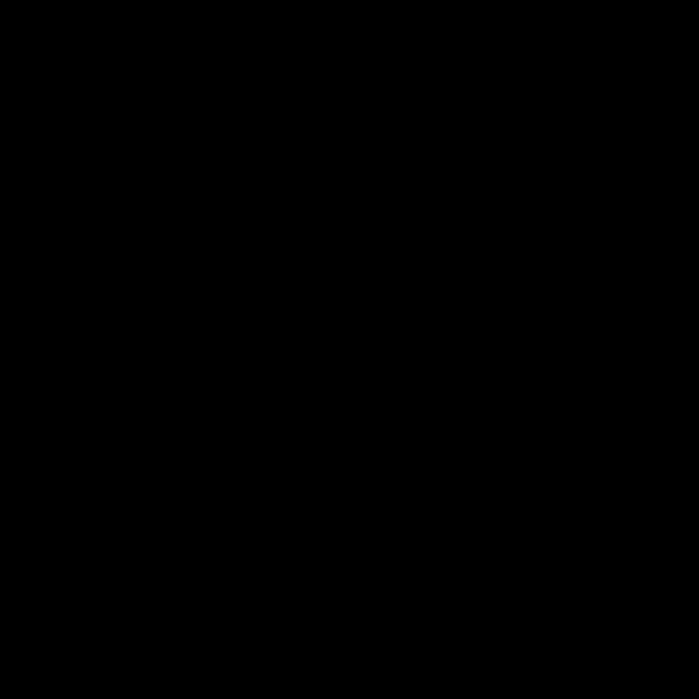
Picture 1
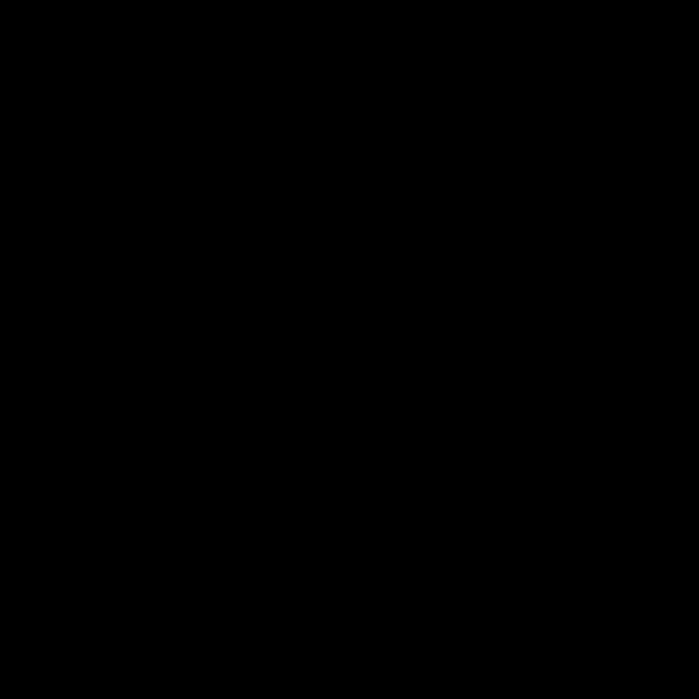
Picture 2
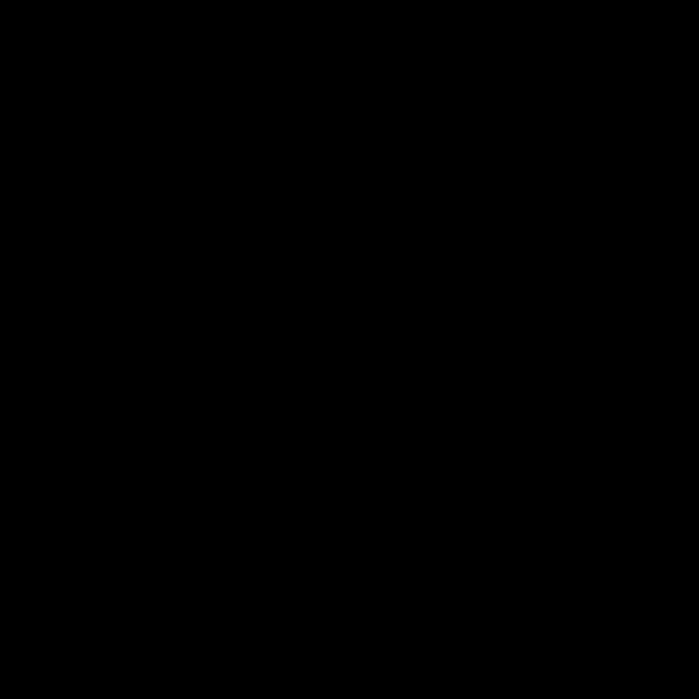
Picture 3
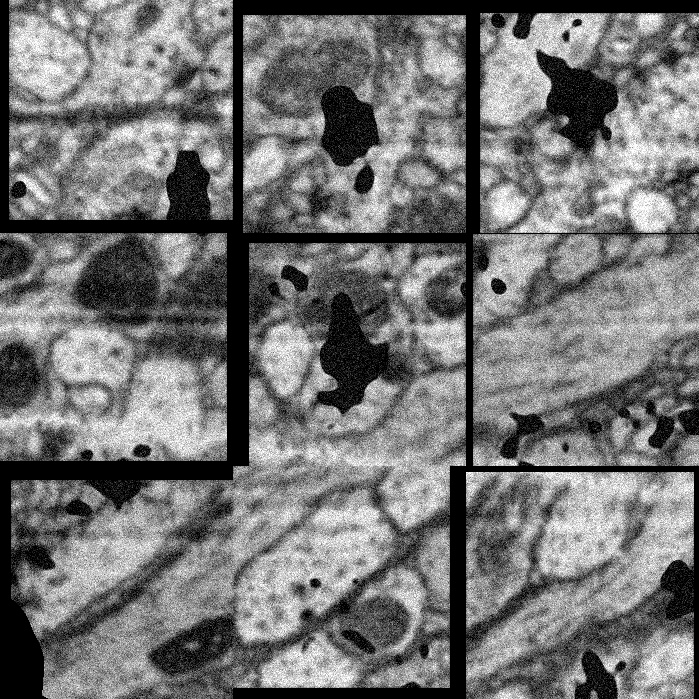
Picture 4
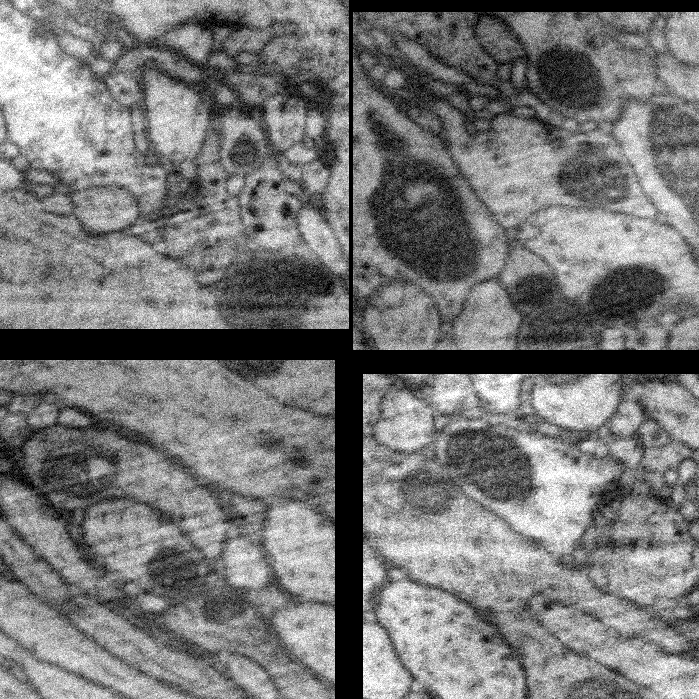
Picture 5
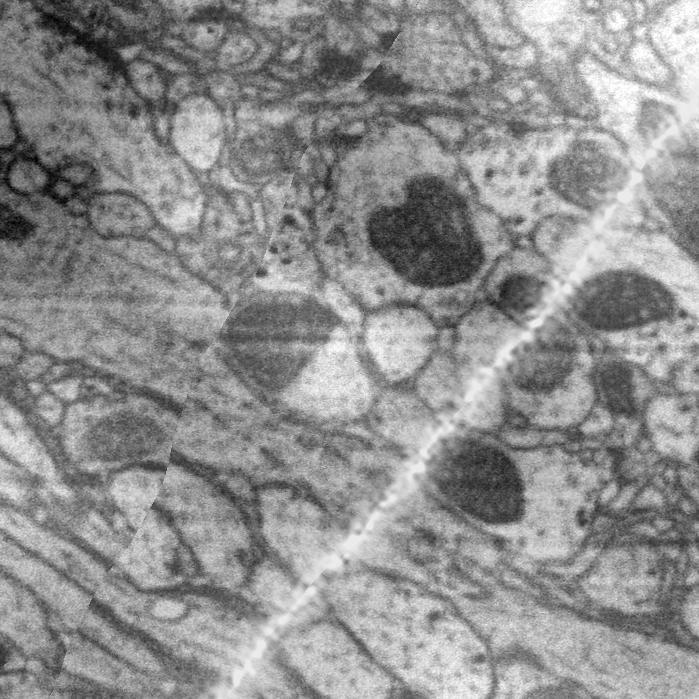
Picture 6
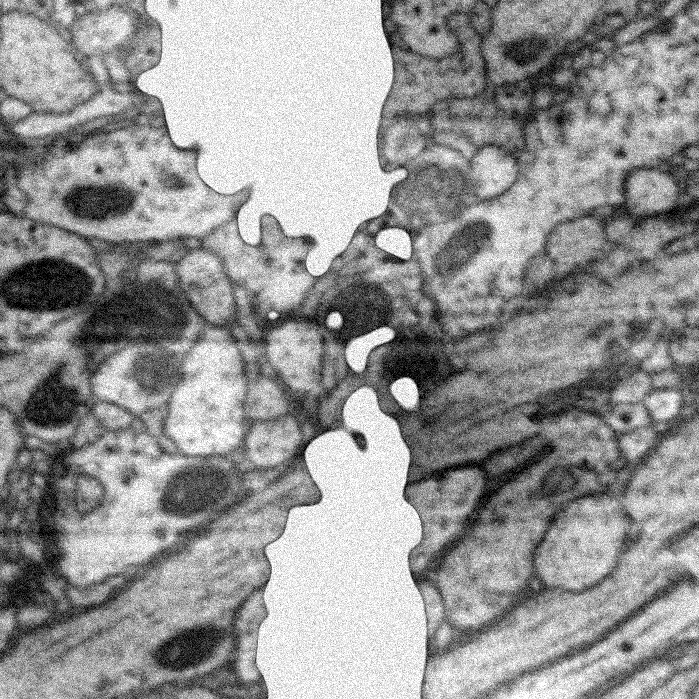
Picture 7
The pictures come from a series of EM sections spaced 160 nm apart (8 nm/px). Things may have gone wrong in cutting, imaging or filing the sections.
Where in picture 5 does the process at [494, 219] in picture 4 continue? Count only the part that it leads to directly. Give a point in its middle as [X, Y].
[177, 119]

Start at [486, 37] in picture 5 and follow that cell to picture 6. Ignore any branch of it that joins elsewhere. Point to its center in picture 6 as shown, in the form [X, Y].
[487, 11]

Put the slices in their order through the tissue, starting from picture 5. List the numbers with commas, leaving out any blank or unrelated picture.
5, 6, 7, 4

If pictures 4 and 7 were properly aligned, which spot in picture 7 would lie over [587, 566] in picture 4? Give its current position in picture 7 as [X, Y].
[593, 573]

